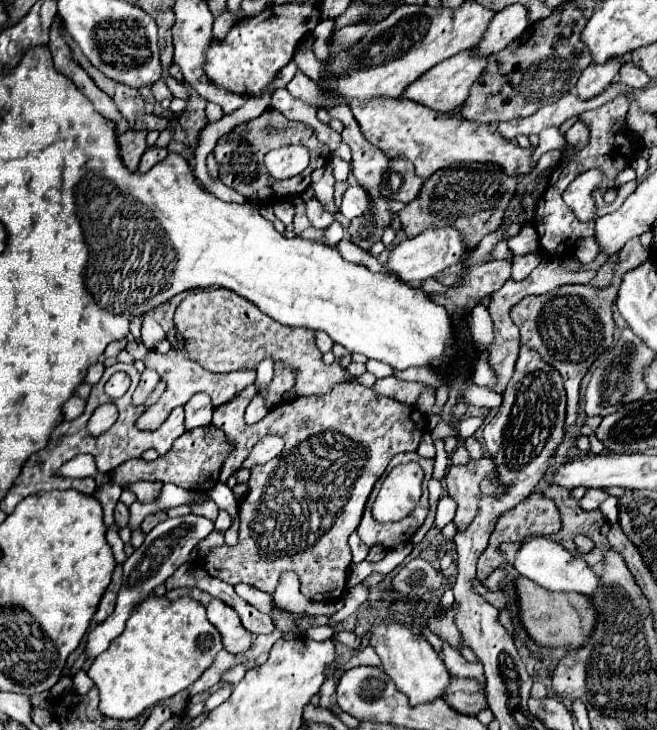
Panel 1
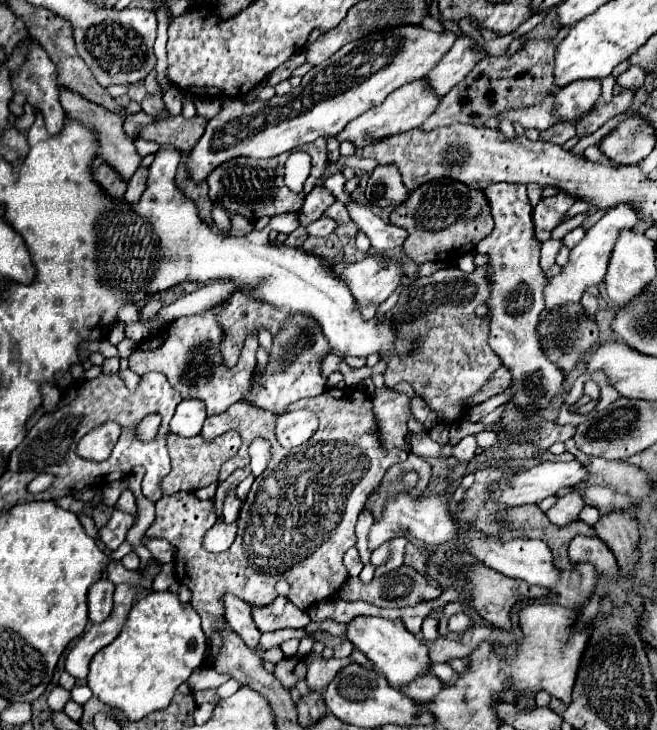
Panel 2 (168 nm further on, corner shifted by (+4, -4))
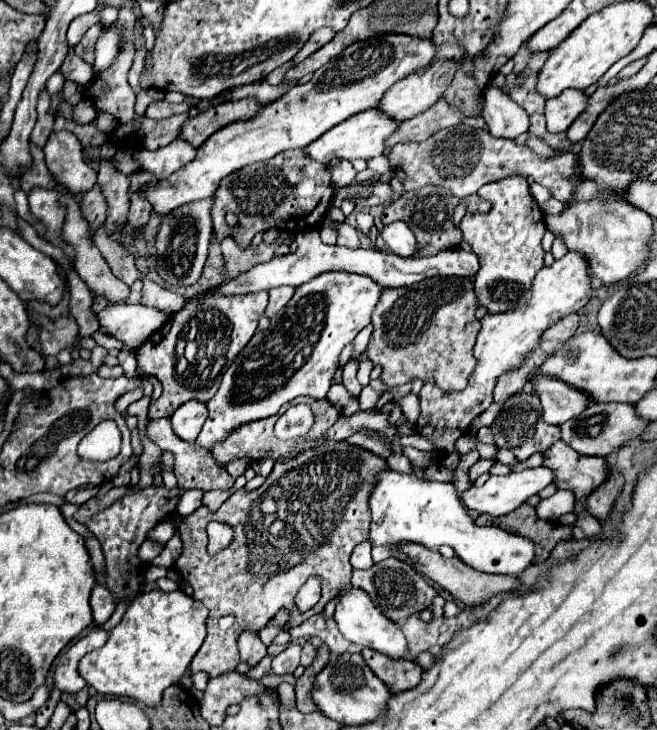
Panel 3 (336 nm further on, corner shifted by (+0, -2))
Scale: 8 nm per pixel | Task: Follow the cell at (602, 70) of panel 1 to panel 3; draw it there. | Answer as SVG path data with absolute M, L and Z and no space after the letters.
M565 90L557 98L549 98L545 106L547 130L549 132L565 132L573 120L585 110L589 104L589 96L581 90Z

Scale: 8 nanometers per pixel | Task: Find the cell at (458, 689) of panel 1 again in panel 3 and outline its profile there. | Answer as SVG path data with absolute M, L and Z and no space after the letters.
M363 648L361 656L365 658L367 666L391 688L393 694L411 690L423 680L423 668L413 660L395 660L373 652L371 648Z

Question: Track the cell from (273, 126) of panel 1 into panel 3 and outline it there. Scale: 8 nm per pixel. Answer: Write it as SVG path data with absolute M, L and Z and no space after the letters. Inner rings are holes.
M303 148L287 150L267 162L255 162L225 176L213 198L215 202L211 208L211 218L217 236L225 238L229 232L235 232L237 242L247 246L257 232L265 232L275 226L287 232L317 228L333 198L331 172L327 164L309 158ZM299 168L303 170L299 172ZM227 212L233 212L239 218L239 226L233 226L233 230L225 222Z

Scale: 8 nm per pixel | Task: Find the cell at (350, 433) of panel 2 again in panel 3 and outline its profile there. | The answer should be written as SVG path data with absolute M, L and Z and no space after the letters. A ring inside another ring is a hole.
M301 396L299 402L309 404L315 412L315 426L307 438L317 440L317 446L303 450L297 458L287 458L291 448L285 444L283 454L283 440L273 434L273 424L281 414L235 428L225 440L211 448L211 456L225 458L225 446L231 446L231 454L233 446L249 446L253 448L249 456L275 460L273 472L259 490L235 492L217 512L209 512L207 506L201 506L177 526L183 552L175 560L175 568L181 578L193 586L193 598L201 600L209 610L207 638L191 662L193 672L203 670L209 676L217 676L233 670L239 664L237 636L241 630L251 628L259 632L279 608L291 612L289 626L297 626L309 616L319 614L333 596L349 586L353 572L349 556L357 544L369 540L369 498L377 476L387 468L387 460L345 440L335 442L325 438L325 432L343 416L343 410L333 406L327 398L315 400ZM211 521L231 524L237 530L237 540L225 550L225 556L209 556L207 552L206 526ZM311 574L321 576L323 594L315 608L299 612L295 596Z

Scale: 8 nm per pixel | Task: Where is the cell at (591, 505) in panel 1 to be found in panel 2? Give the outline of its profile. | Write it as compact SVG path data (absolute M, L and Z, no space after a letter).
M571 490L571 492L565 494L563 498L559 498L557 504L545 512L545 516L547 516L553 524L557 524L557 526L565 526L565 524L577 520L577 516L579 516L579 512L581 512L583 506L585 506L585 504L583 504L581 496L579 496L575 490Z

